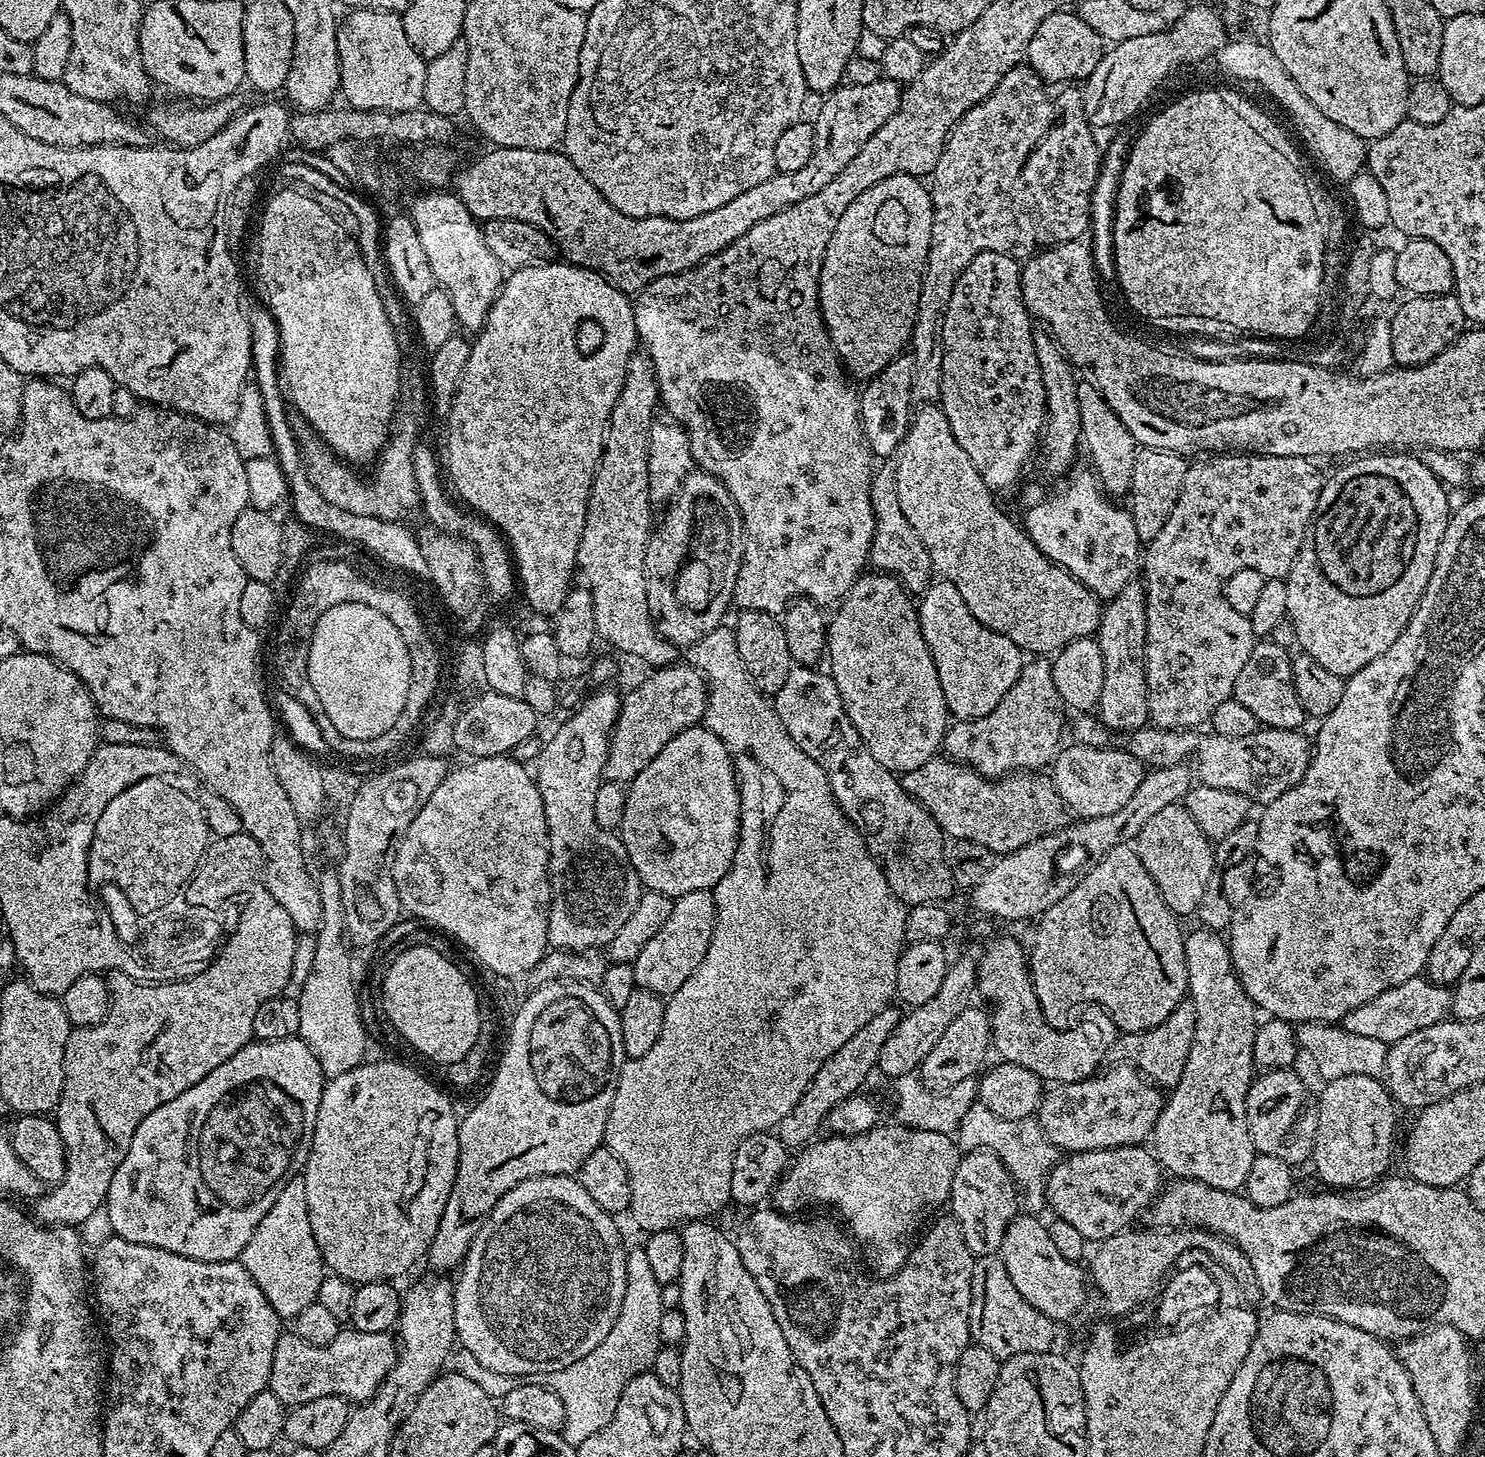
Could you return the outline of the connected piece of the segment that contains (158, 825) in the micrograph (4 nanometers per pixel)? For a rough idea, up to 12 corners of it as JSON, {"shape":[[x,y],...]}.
{"shape":[[195,772],[150,774],[100,808],[88,883],[151,917],[215,840]]}

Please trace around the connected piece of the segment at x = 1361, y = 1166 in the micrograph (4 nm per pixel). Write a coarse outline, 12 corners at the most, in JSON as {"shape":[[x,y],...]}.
{"shape":[[1377,1077],[1315,1105],[1316,1176],[1352,1190],[1389,1171],[1398,1108]]}

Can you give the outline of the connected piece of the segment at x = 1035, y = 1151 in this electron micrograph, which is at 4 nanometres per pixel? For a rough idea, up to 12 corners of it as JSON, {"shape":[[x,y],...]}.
{"shape":[[975,1103],[954,1133],[961,1153],[992,1152],[1027,1211],[1046,1208],[1058,1149],[1035,1119]]}

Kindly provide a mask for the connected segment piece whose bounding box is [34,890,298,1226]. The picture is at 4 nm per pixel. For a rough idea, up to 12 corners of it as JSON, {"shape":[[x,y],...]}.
{"shape":[[266,891],[212,963],[107,973],[54,1119],[41,1225],[105,1207],[142,1118],[253,1039],[296,927]]}

